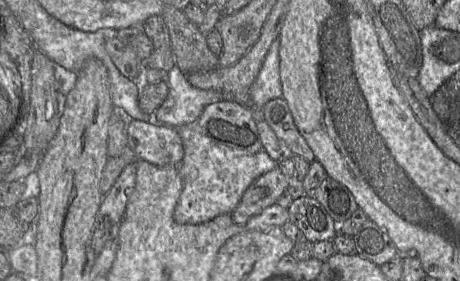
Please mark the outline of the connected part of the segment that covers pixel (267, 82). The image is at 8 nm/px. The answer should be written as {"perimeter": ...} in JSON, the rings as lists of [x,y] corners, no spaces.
{"perimeter":[[[278,37],[272,42],[260,72],[250,88],[251,105],[254,110],[261,110],[270,100],[282,97],[279,47]]]}

